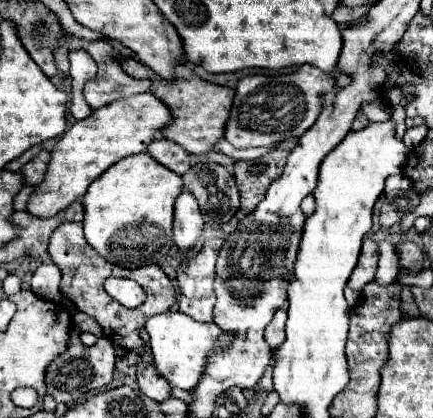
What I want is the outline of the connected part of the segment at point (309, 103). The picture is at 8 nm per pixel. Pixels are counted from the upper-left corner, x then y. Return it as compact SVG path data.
M303 65L293 73L275 77L247 75L235 89L233 107L225 123L225 139L233 147L271 147L285 139L297 139L319 117L319 95L331 87L333 77L313 65Z

